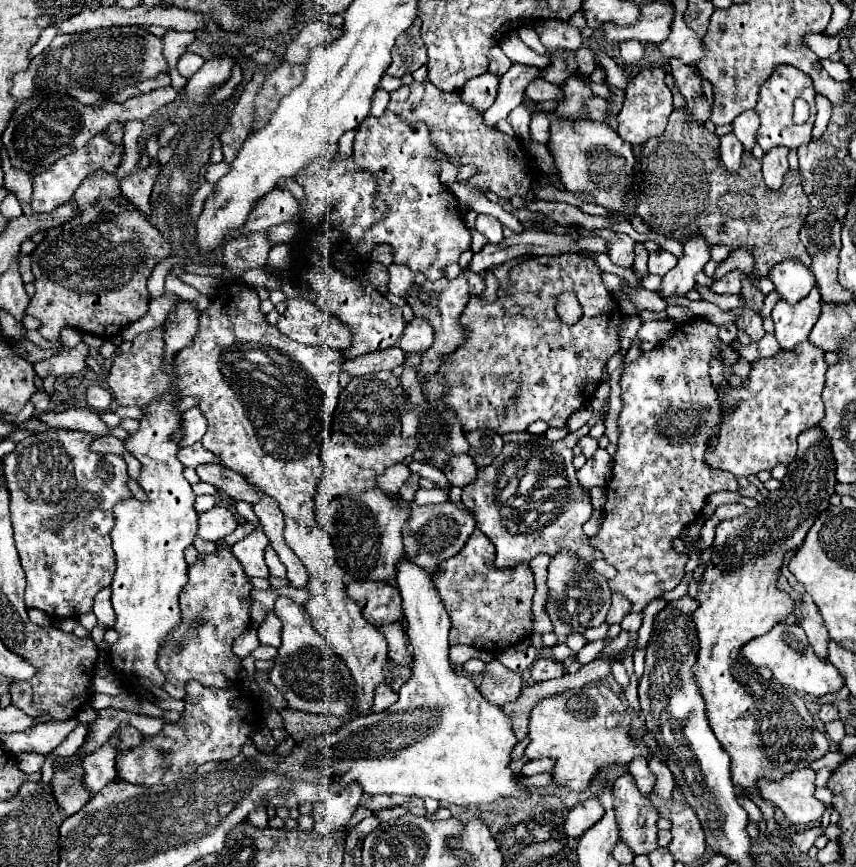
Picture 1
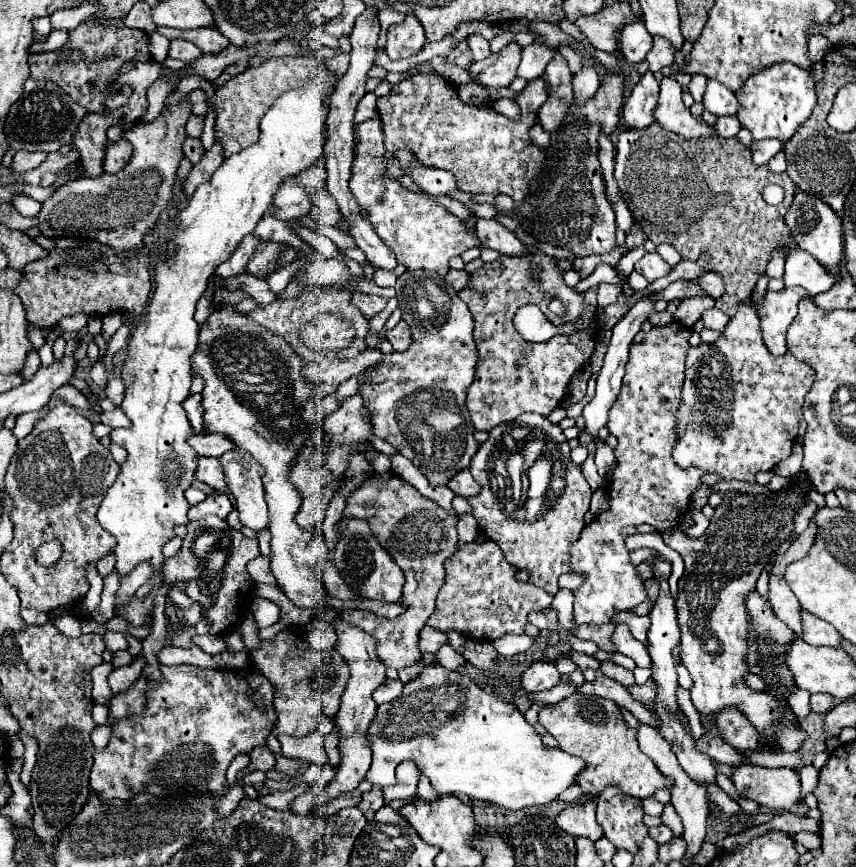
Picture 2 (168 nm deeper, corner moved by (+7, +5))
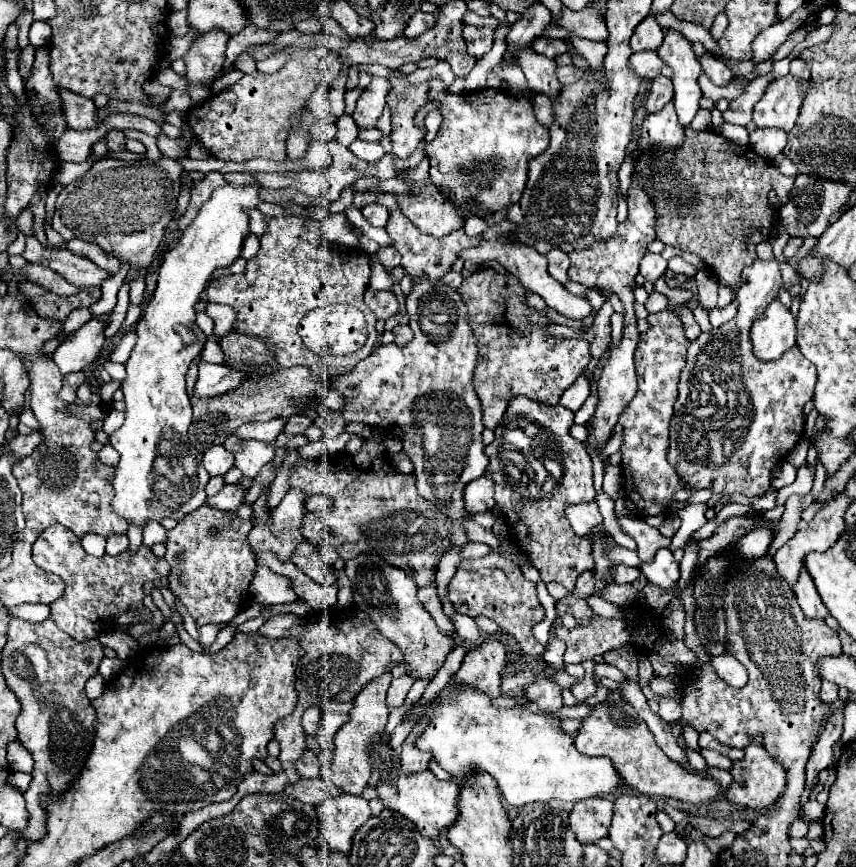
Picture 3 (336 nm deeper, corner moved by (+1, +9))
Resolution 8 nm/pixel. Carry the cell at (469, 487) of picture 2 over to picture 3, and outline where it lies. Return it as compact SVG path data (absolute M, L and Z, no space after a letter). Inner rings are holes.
M483 475L483 477L467 483L465 491L463 491L463 501L465 501L465 509L469 513L491 511L495 501L493 501L493 483L489 481L489 477Z

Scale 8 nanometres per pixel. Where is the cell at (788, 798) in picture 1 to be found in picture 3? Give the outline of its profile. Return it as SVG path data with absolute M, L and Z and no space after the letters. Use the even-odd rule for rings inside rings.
M755 737L751 741L751 745L745 747L745 757L733 763L731 775L733 775L733 785L727 791L727 799L731 803L739 803L743 807L769 807L787 789L785 769L769 753L765 753L765 749L759 743L759 737Z

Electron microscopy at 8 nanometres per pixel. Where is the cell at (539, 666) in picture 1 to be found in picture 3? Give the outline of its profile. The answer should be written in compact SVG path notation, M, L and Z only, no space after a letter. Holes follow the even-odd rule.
M543 677L543 679L527 685L525 697L531 703L537 703L539 709L543 709L543 711L557 711L563 707L561 687L551 677Z

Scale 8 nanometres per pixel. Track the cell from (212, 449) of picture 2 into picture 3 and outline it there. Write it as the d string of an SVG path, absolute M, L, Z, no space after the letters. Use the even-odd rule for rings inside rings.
M271 419L271 421L249 421L249 423L243 423L239 429L233 431L235 437L239 439L253 439L253 441L265 441L265 443L275 443L277 435L283 431L283 425L287 421L285 419Z

